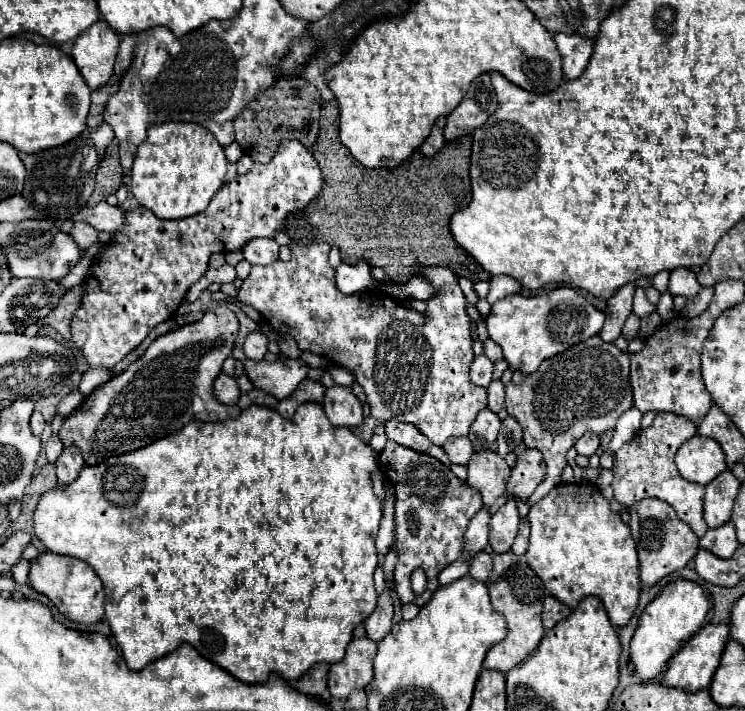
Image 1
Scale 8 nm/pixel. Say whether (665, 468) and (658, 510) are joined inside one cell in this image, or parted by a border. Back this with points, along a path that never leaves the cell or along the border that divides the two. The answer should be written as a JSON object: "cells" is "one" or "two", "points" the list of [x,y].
{"cells":"two","points":[[628,509],[641,500],[650,497],[660,498],[673,507],[677,516],[685,524],[688,524],[700,539]]}

